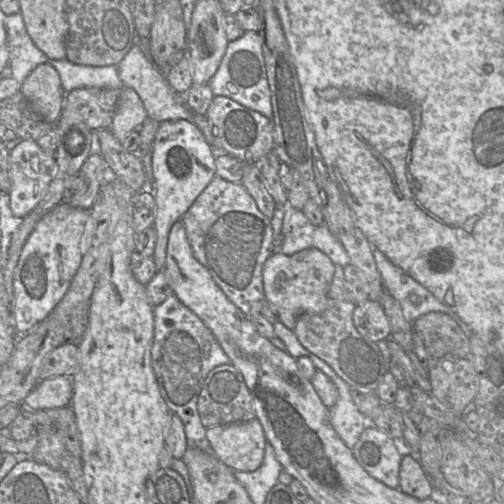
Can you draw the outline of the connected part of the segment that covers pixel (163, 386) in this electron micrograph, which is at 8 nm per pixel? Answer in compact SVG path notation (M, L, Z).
M175 294L154 307L151 363L162 398L184 424L188 447L216 456L206 437L206 427L201 422L197 402L209 372L219 365L231 363L231 360L212 331Z

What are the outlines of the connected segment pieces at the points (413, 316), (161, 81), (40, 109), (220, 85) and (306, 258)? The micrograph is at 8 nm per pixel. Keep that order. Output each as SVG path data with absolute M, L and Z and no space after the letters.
M379 248L373 249L376 265L381 274L385 290L400 304L405 318L413 323L429 312L443 312L452 317L470 338L472 330L447 304L415 280L408 272L394 264Z
M138 44L132 46L117 67L123 86L133 88L139 94L149 118L160 123L171 119L193 120L195 113L186 103L186 94L179 94L170 86L166 75L146 57Z
M48 63L38 65L25 78L20 92L46 122L57 123L67 92L54 67Z
M245 31L238 39L230 41L221 64L210 79L215 95L229 97L241 105L273 119L271 90L263 53L263 38L259 31Z
M313 246L292 255L275 250L268 257L263 266L264 294L287 328L293 330L303 313L319 313L326 309L334 271L332 260Z

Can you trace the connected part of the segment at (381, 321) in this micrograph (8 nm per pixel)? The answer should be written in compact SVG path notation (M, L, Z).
M367 299L357 304L353 322L357 331L370 341L376 343L390 338L390 320L378 301Z

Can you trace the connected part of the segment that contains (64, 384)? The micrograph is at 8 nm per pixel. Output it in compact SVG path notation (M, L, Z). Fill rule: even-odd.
M55 376L40 380L23 401L32 410L48 410L69 406L73 396L72 378Z

